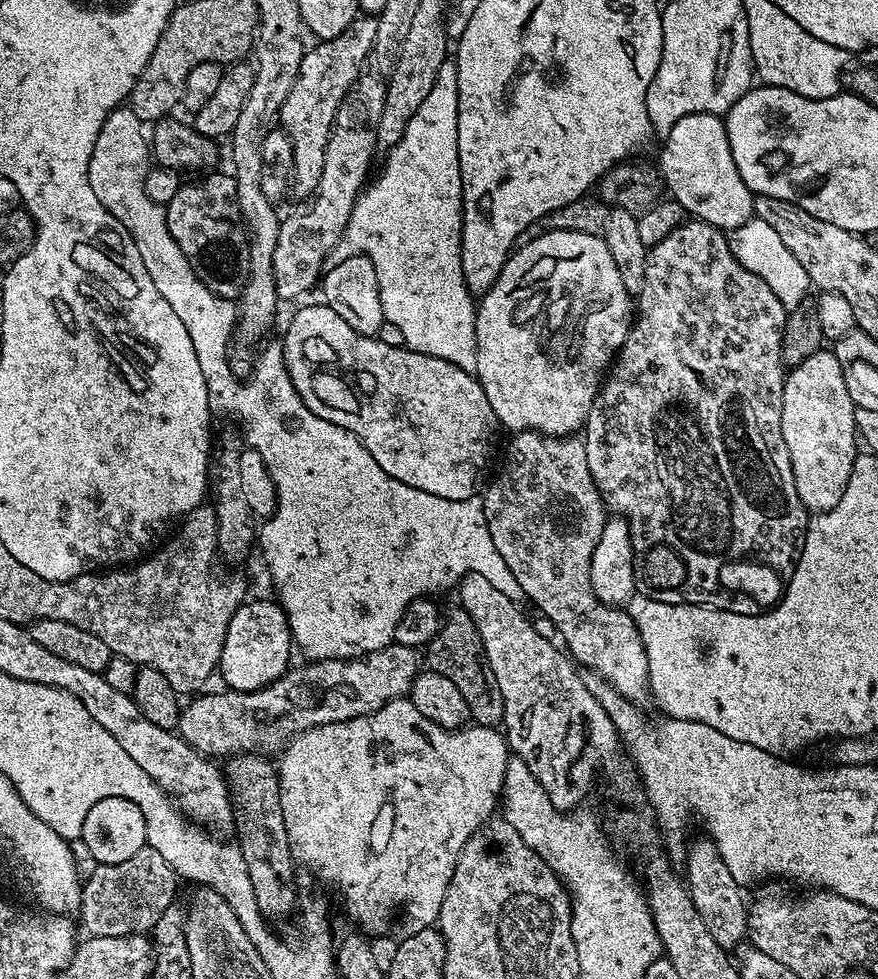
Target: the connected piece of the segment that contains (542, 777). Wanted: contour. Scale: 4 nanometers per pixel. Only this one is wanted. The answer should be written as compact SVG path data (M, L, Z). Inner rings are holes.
M477 572L466 573L460 579L458 591L459 607L464 608L474 622L484 647L486 662L502 694L502 732L511 755L528 768L547 800L554 800L560 808L576 804L587 792L595 769L603 766L613 771L622 766L620 757L626 753L626 748L622 743L621 733L612 729L612 720L608 717L607 710L600 705L599 698L584 685L577 665L559 647L556 649L557 645L553 641L544 640L537 634L535 627L530 622L528 624L523 614L516 609L517 601L506 598L506 594L498 590L498 586L486 582L486 578L482 578L482 574Z

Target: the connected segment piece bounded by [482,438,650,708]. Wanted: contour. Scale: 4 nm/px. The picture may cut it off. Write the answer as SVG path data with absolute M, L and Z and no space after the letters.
M580 438L532 439L536 440L526 441L524 448L509 454L509 464L501 470L500 477L483 489L482 519L488 523L498 554L510 566L510 574L518 578L521 593L529 596L536 603L539 615L556 627L557 637L564 639L567 655L581 669L597 672L622 699L629 700L636 708L644 708L650 704L650 694L644 689L645 660L637 639L639 628L623 607L604 604L592 589L591 559L606 521L606 501L590 474L586 446Z

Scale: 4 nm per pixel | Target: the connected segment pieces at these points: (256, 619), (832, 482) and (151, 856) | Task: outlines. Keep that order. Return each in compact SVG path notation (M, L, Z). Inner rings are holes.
M251 600L235 611L220 655L218 670L231 691L253 692L277 680L290 666L292 639L283 607L274 600Z
M819 350L810 354L801 365L793 367L784 377L784 397L780 415L780 439L783 447L792 448L794 468L790 475L791 487L796 491L796 499L809 513L819 509L830 510L838 506L848 485L853 464L857 463L856 444L858 433L855 424L856 405L846 390L840 363L835 351Z
M145 846L138 850L132 858L117 864L96 864L88 880L83 881L80 889L80 907L78 915L84 923L85 933L88 936L134 936L147 933L155 928L158 918L173 901L177 899L176 884L178 877L174 869L167 864L158 851Z

